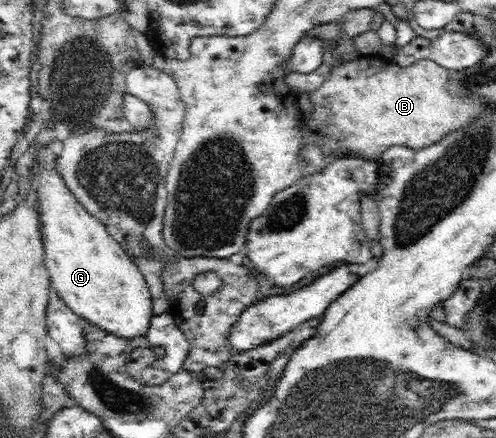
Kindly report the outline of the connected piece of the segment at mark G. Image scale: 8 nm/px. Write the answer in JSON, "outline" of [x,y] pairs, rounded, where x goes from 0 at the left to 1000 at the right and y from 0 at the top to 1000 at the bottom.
{"outline":[[[95,333],[73,352],[67,400],[77,425],[69,438],[79,459],[83,539],[103,655],[155,721],[206,753],[254,774],[292,765],[308,721],[308,678],[292,632],[214,527],[214,516],[181,491],[141,438],[109,384],[115,354]]]}

